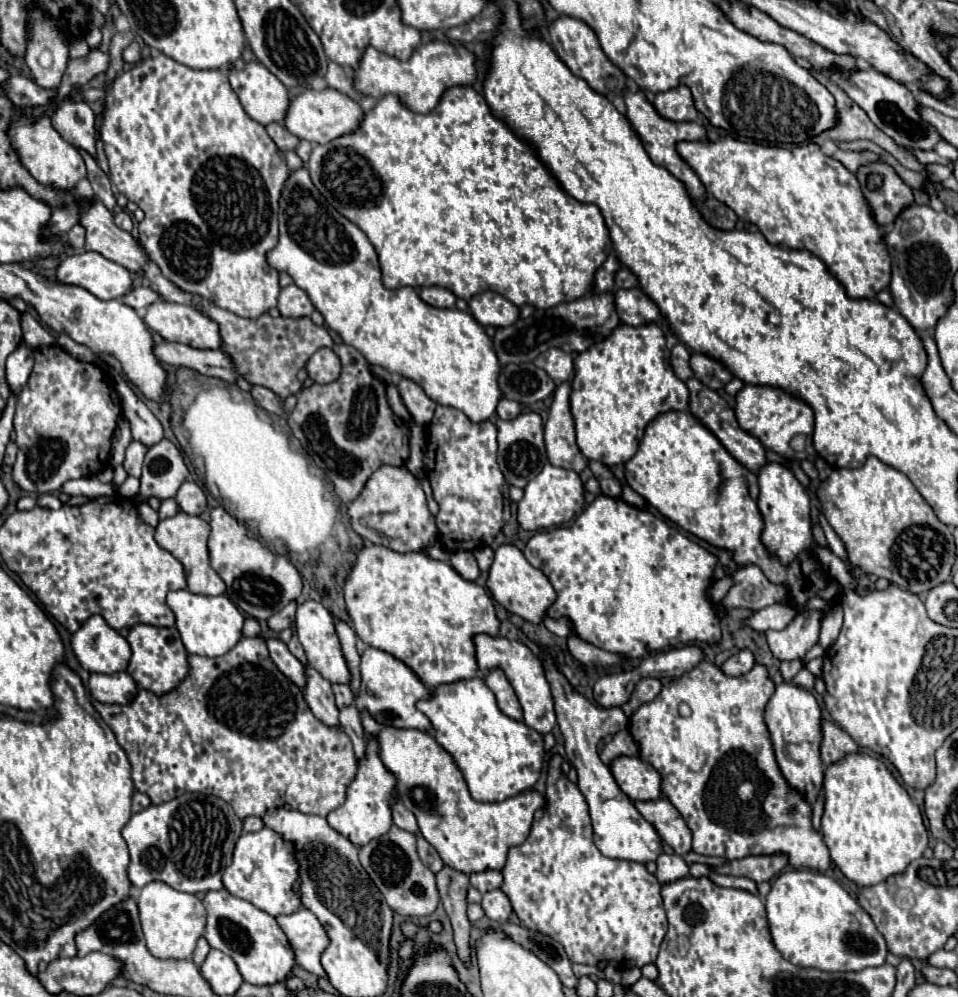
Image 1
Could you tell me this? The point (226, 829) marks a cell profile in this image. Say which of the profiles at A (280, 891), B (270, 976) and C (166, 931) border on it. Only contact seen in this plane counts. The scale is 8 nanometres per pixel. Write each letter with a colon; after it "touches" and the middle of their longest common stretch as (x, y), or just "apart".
A: touches (230, 859)
B: touches (213, 890)
C: touches (168, 886)

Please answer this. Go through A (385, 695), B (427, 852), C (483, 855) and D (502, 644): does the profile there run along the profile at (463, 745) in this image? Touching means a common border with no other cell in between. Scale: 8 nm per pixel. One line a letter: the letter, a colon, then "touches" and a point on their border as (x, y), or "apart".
A: touches (422, 712)
B: apart
C: touches (466, 782)
D: touches (533, 728)

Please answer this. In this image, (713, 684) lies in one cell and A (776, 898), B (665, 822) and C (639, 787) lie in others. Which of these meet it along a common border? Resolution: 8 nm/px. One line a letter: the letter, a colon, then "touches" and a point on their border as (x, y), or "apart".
A: touches (809, 869)
B: touches (681, 817)
C: touches (653, 769)

